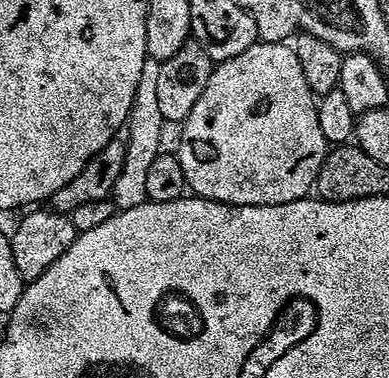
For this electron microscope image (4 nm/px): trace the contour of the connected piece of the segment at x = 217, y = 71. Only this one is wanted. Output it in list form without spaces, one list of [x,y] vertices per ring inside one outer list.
[[[258,40],[256,45],[247,47],[247,51],[242,51],[240,55],[216,62],[211,71],[211,79],[207,79],[207,87],[203,87],[203,95],[199,95],[195,107],[191,107],[191,115],[187,115],[180,129],[181,142],[175,146],[175,152],[183,167],[186,186],[198,197],[206,197],[228,205],[278,205],[310,196],[314,192],[319,167],[327,152],[327,142],[323,130],[319,127],[315,94],[307,87],[307,79],[303,79],[303,67],[299,67],[299,59],[295,55],[292,44],[279,41]]]

